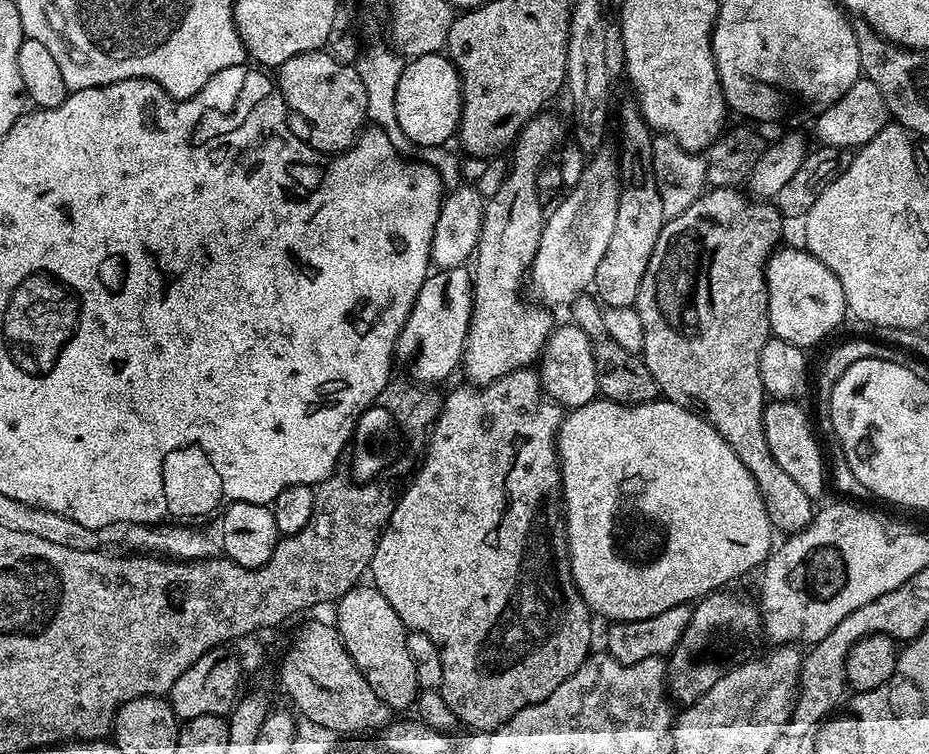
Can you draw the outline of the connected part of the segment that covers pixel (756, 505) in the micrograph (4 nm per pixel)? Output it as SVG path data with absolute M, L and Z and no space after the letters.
M597 398L590 401L586 406L571 409L560 421L560 431L556 434L556 455L560 457L560 487L562 489L562 511L564 513L564 527L568 538L568 561L572 567L572 581L575 582L580 597L588 603L589 609L597 617L603 618L609 622L623 622L625 620L645 620L646 618L654 618L654 614L662 614L662 610L670 610L670 606L678 606L679 604L688 604L689 602L699 601L714 592L723 589L731 580L736 580L739 576L744 576L747 572L752 572L761 567L764 561L768 559L773 551L772 536L774 537L774 529L770 518L766 514L766 506L762 502L762 494L758 490L758 486L754 482L754 478L750 474L750 470L746 470L746 466L742 466L742 458L738 458L738 454L734 454L734 450L730 450L728 443L722 438L722 434L718 434L718 430L714 430L714 426L710 426L701 416L696 416L690 410L686 410L682 406L678 406L672 400L657 398L646 402L645 404L615 404L613 400Z

